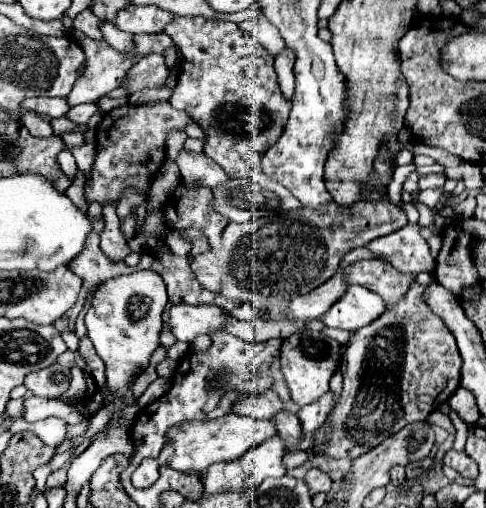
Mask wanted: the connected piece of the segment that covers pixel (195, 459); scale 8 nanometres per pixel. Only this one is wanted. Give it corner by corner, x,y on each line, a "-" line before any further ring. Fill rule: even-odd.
235,413
223,415
221,419
213,419
213,421
187,421
167,429
167,443
159,453
157,461
181,473
187,473
187,471
205,473
209,465
239,459
245,451
261,445
265,439
273,435
275,435
275,427
271,421
241,417

